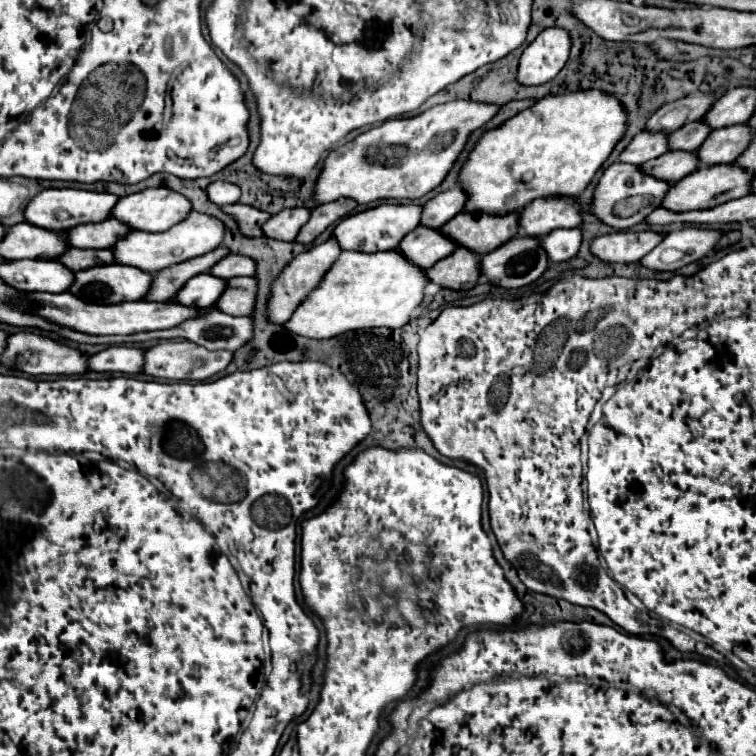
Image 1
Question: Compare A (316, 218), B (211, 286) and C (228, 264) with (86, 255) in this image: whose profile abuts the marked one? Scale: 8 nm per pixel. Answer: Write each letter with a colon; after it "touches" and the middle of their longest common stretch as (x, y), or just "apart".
A: apart
B: apart
C: apart

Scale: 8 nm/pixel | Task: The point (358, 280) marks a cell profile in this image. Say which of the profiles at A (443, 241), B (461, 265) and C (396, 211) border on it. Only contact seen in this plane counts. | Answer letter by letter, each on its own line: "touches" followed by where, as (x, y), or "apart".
A: touches (411, 259)
B: touches (428, 276)
C: touches (369, 252)

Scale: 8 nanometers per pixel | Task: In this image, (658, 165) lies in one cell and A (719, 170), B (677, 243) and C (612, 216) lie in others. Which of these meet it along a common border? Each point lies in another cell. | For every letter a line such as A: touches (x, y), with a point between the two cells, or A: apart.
A: touches (686, 175)
B: apart
C: touches (654, 175)

